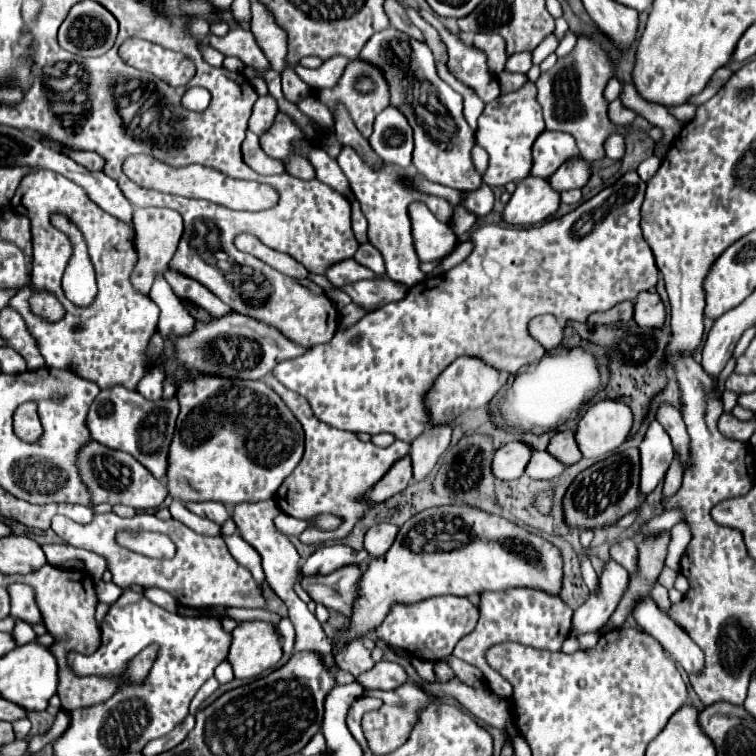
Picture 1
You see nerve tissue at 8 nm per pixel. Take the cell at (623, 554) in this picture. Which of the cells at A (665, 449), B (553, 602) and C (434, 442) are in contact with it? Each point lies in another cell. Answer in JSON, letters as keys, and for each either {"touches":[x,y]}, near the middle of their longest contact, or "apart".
{"A":"apart","B":"apart","C":"apart"}

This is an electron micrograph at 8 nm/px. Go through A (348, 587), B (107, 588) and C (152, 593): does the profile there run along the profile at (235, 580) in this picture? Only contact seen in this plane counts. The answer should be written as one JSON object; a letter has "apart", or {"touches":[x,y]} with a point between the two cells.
{"A":"apart","B":{"touches":[117,585]},"C":{"touches":[165,590]}}

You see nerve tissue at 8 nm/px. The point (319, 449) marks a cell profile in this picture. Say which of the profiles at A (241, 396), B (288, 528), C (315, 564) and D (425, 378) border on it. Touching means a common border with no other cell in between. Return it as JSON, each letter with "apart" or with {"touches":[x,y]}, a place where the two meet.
{"A":{"touches":[299,424]},"B":{"touches":[298,519]},"C":{"touches":[328,543]},"D":{"touches":[310,406]}}

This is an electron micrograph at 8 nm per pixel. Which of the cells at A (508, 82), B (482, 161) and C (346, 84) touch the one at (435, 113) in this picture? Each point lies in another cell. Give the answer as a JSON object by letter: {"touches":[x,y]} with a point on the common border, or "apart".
{"A":"apart","B":{"touches":[473,162]},"C":{"touches":[382,75]}}

